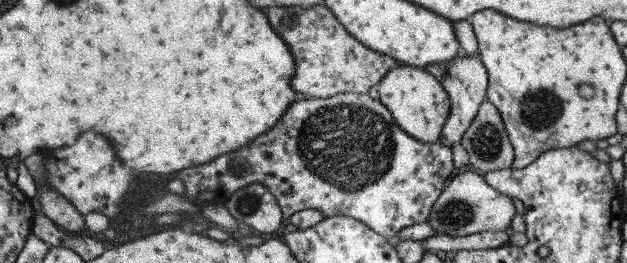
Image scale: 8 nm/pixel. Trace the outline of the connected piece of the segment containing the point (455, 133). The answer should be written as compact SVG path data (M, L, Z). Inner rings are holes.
M458 53L457 57L451 59L451 62L448 62L446 66L446 73L439 82L450 98L451 108L439 141L451 148L455 143L461 141L464 132L470 127L472 119L478 113L482 102L487 99L489 77L486 66L478 55L469 56Z

